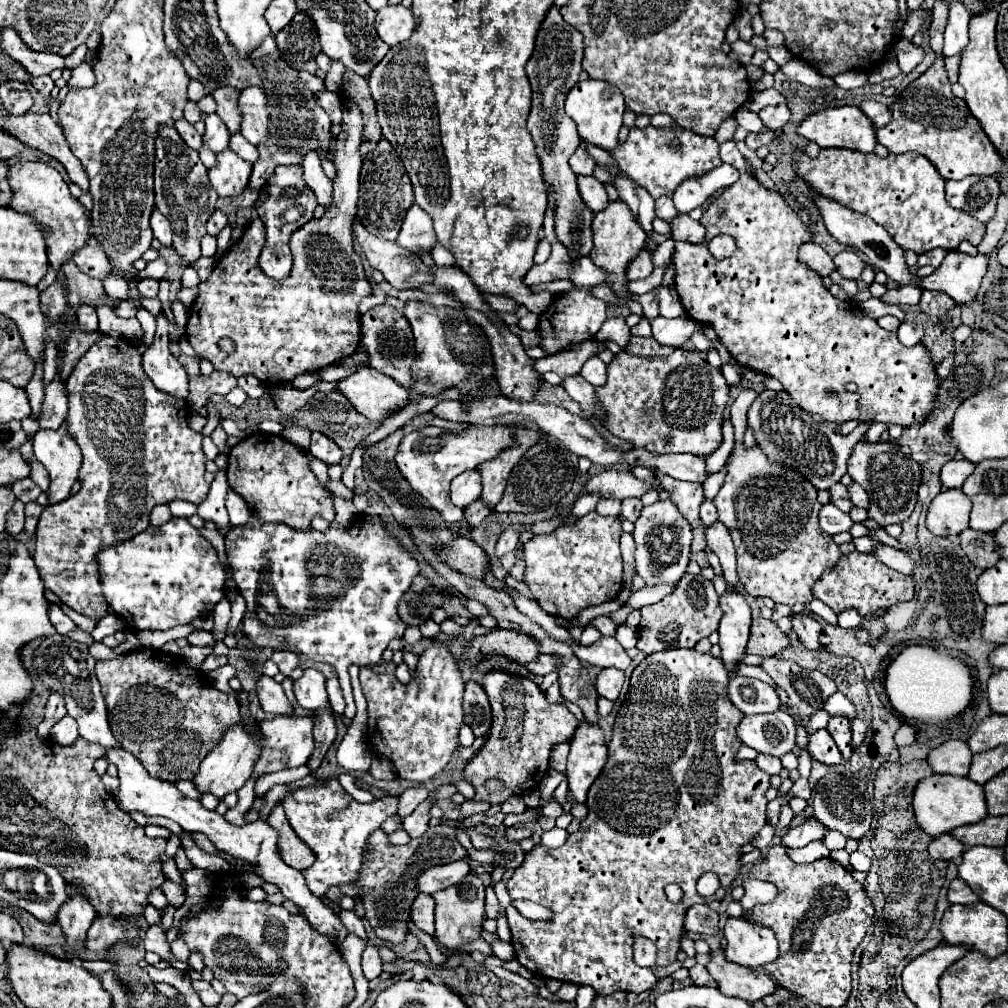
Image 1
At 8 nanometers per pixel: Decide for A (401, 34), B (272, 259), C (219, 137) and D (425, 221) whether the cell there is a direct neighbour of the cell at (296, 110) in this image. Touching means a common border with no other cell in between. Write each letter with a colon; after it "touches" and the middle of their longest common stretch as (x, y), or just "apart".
A: apart
B: touches (276, 167)
C: apart
D: apart

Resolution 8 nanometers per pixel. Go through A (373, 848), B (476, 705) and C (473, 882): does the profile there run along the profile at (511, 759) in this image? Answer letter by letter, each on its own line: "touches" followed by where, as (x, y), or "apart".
A: apart
B: touches (490, 708)
C: apart

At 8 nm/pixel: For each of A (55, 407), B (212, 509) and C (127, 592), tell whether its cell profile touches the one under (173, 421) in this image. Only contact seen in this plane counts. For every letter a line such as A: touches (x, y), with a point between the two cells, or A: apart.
A: touches (67, 401)
B: touches (206, 495)
C: touches (97, 564)

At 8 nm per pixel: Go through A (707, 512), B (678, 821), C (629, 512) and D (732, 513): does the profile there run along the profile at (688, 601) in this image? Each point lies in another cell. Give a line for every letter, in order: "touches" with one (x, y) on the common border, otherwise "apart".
A: apart
B: touches (671, 648)
C: apart
D: apart

